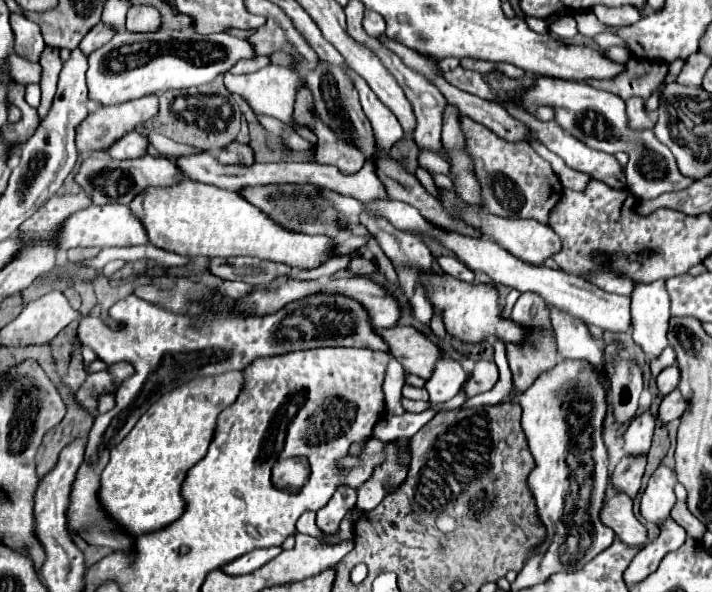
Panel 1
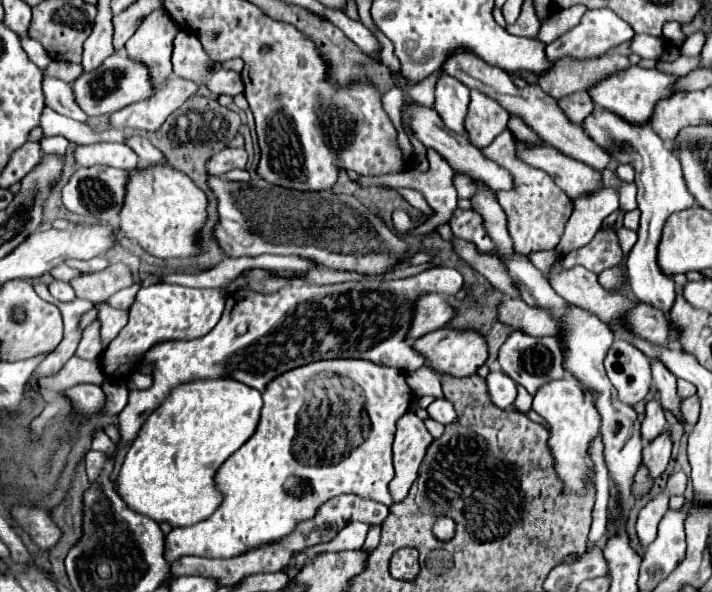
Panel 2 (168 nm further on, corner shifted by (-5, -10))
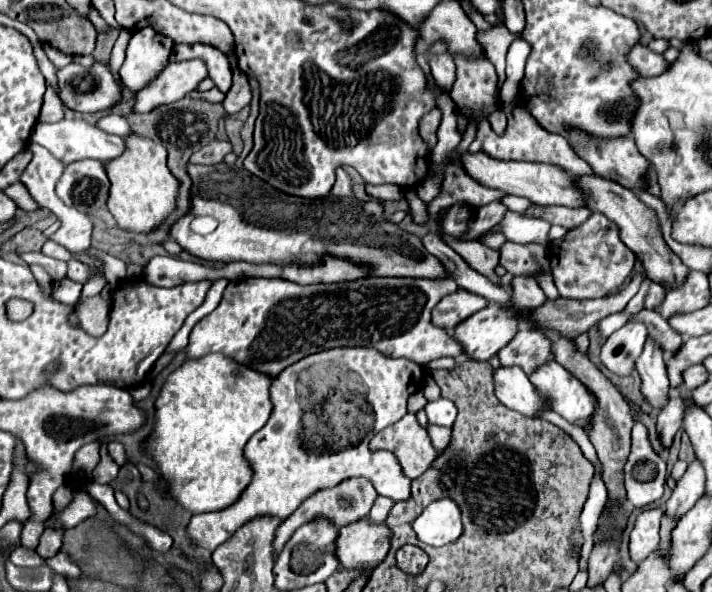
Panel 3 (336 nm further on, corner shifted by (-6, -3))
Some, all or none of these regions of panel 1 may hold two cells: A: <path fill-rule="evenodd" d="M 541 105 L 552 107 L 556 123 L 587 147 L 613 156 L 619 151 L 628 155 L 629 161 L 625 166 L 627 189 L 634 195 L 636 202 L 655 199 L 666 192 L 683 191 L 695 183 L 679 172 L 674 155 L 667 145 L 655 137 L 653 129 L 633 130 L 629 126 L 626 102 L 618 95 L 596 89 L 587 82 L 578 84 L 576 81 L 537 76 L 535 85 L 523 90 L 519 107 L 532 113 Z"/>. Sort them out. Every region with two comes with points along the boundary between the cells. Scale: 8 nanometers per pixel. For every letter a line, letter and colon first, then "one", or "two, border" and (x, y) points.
A: one

